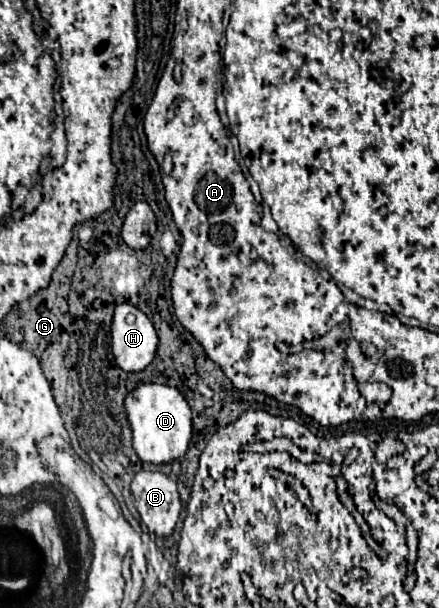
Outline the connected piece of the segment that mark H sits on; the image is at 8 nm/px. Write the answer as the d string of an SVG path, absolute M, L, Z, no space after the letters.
M118 304L112 320L112 354L126 372L144 370L158 346L158 336L148 316L132 304Z

